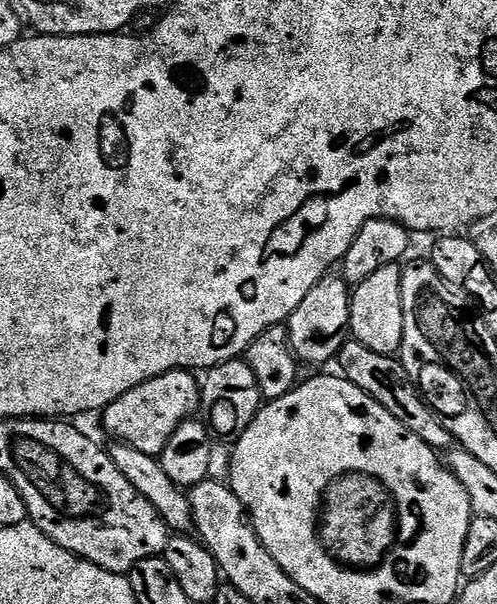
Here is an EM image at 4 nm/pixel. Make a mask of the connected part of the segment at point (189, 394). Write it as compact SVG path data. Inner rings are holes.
M169 371L160 377L152 377L136 389L128 389L124 397L112 401L101 412L100 418L106 422L106 431L119 443L127 443L142 453L161 456L168 437L186 419L195 418L200 407L200 383L193 379L190 371Z

